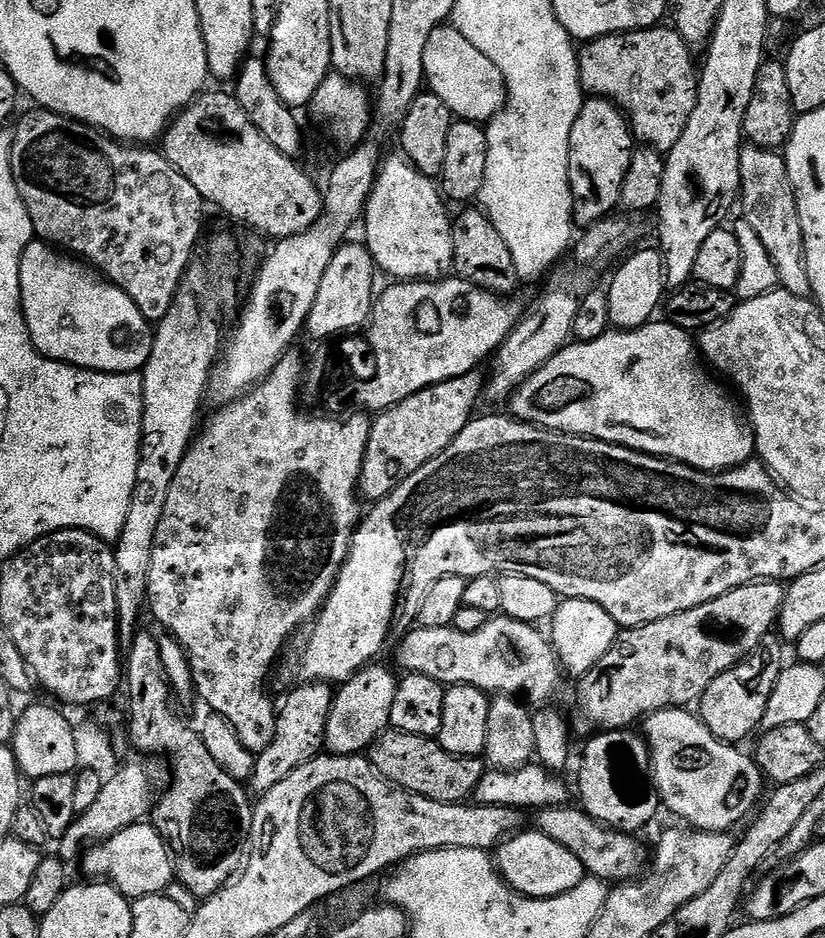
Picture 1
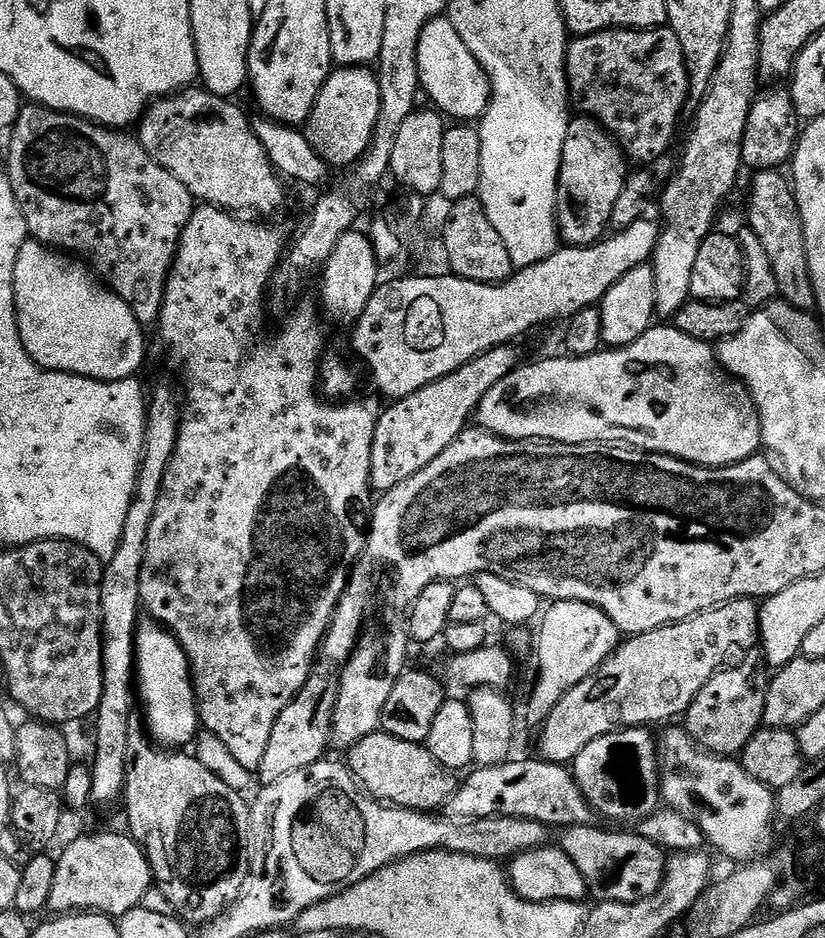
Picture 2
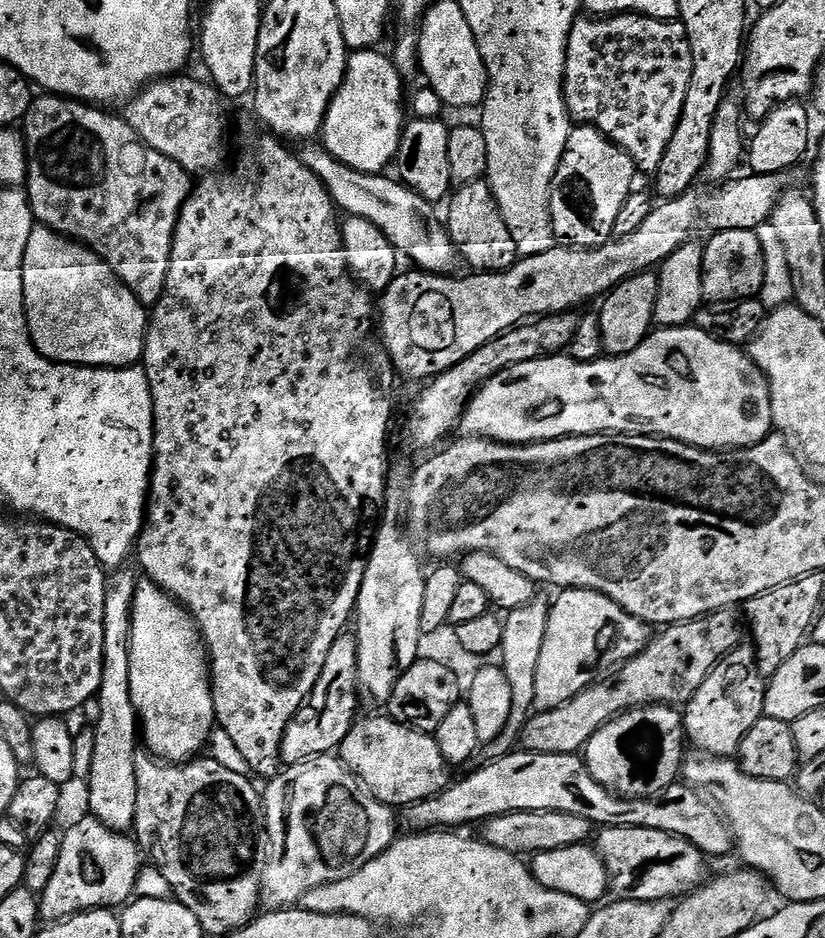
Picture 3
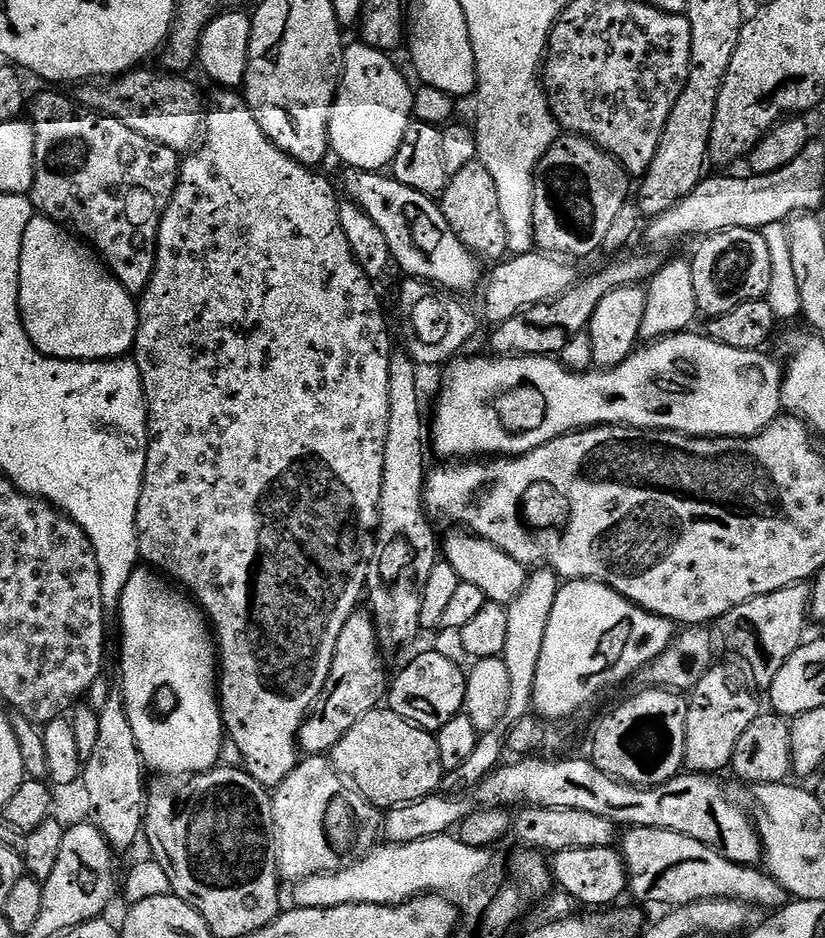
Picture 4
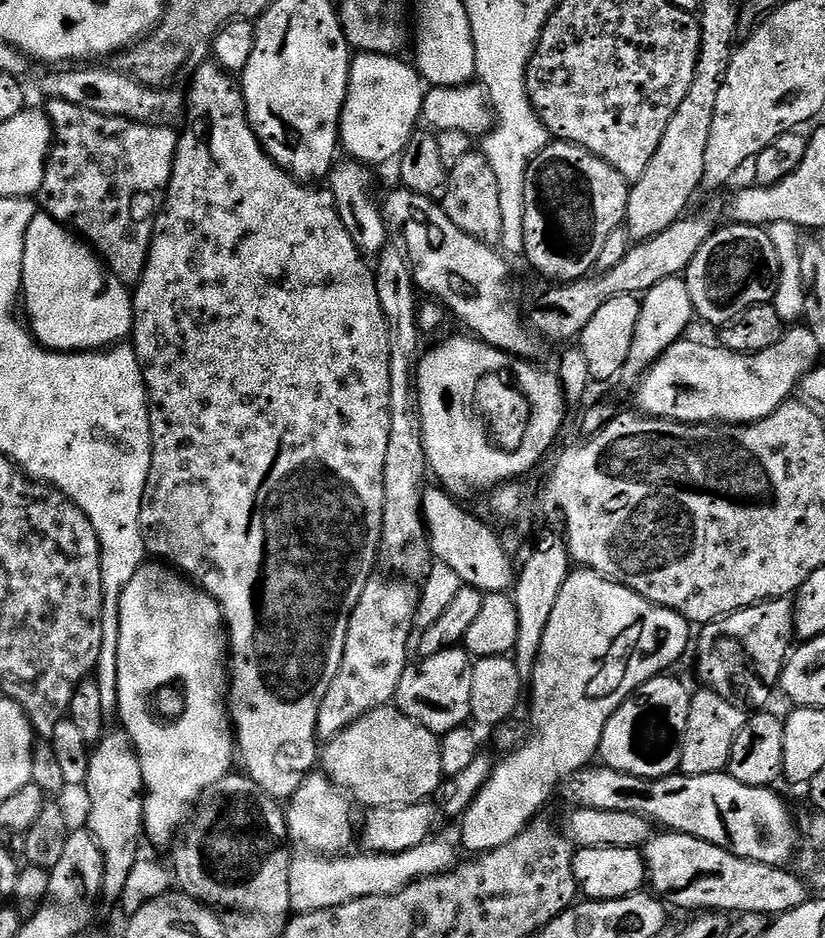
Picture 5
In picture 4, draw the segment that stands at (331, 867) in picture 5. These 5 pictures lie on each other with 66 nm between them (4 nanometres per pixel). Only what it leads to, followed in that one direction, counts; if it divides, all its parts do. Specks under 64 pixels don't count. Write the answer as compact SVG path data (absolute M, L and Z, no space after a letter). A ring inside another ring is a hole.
M455 835L435 836L409 844L377 846L357 864L337 872L311 876L295 885L295 907L333 908L347 904L405 904L416 896L446 896L468 916L481 917L492 901L488 888L488 867L493 853L486 848L466 846Z

